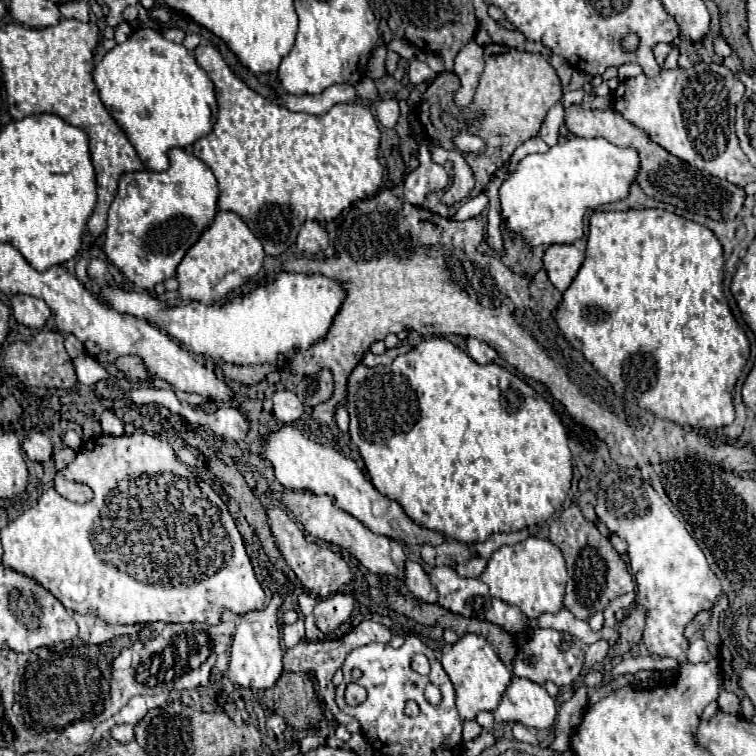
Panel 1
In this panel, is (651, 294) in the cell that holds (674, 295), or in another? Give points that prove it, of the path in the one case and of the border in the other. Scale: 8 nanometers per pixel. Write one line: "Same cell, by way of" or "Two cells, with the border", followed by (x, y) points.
Same cell, by way of (671, 287), (654, 287)

